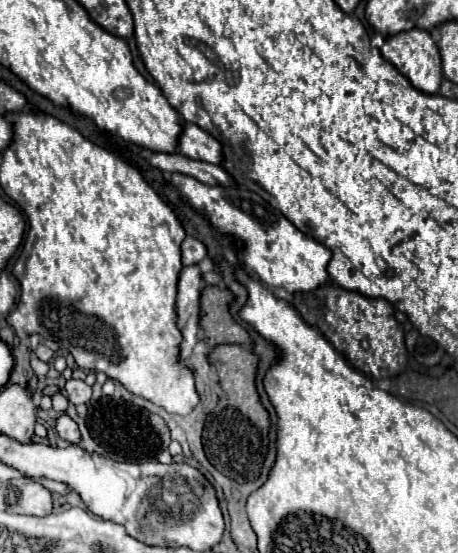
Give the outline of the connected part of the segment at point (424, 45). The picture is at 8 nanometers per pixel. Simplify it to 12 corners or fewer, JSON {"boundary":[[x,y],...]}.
{"boundary":[[428,31],[386,37],[380,53],[422,93],[438,93],[440,53]]}

